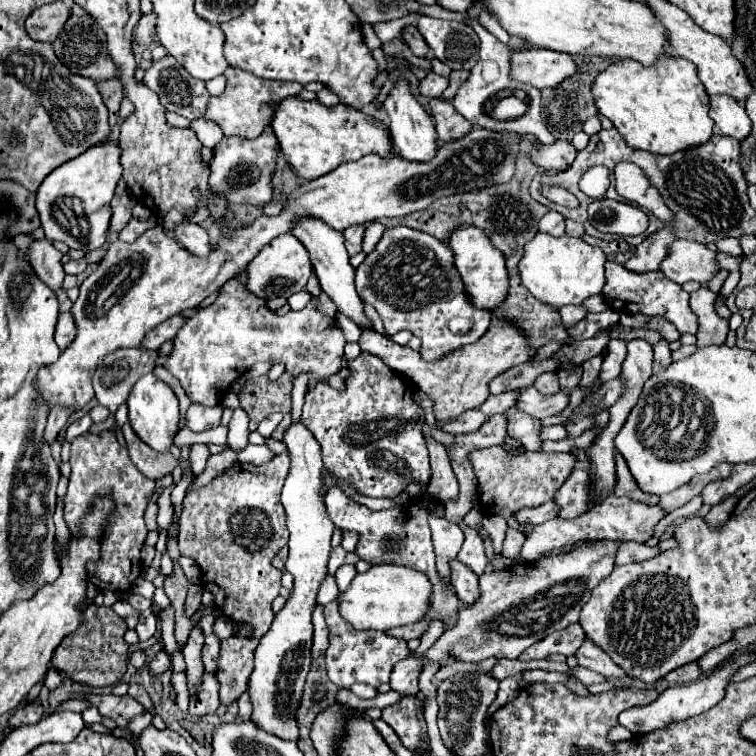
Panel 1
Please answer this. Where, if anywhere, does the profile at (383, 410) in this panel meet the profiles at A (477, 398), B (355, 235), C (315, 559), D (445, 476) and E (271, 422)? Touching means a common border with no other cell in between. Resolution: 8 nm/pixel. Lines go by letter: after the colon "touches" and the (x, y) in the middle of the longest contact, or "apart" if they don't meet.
A: touches (388, 366)
B: apart
C: touches (315, 440)
D: touches (428, 453)
E: apart

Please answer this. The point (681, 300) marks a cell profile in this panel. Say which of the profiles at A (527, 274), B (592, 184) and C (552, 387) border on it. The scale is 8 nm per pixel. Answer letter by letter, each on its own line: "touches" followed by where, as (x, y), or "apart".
A: touches (605, 277)
B: apart
C: apart

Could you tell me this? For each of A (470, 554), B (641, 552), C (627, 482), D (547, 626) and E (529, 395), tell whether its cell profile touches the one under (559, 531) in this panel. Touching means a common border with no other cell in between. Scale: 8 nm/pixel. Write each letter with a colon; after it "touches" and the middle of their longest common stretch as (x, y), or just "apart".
A: apart
B: touches (634, 541)
C: touches (633, 499)
D: touches (597, 539)
E: apart

